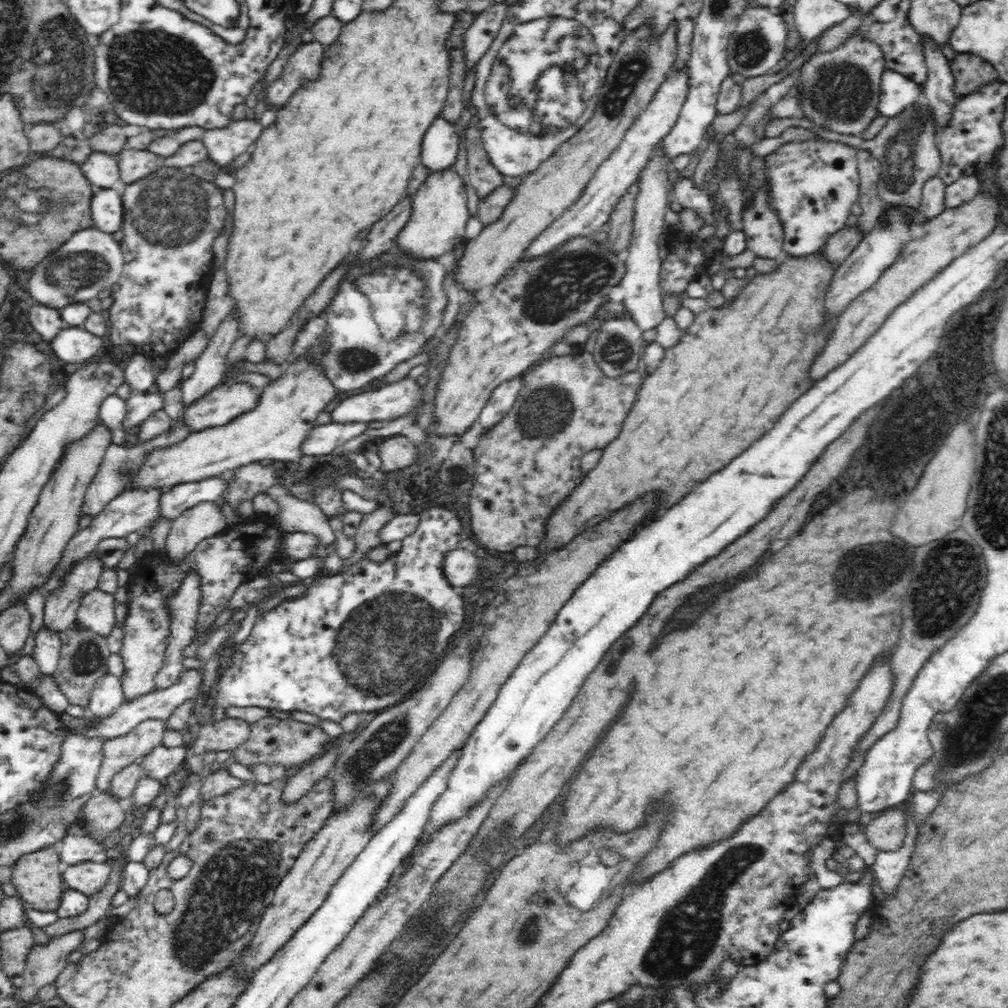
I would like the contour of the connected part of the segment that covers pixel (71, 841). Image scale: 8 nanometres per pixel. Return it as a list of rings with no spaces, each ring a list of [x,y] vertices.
[[[69,834],[56,846],[63,867],[91,861],[98,852],[106,852],[102,843],[81,834]]]

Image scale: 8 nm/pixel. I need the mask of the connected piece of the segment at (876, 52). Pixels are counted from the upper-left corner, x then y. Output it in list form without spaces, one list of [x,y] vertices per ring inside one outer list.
[[[854,34],[842,48],[820,56],[810,56],[798,80],[798,84],[802,86],[799,107],[818,127],[840,134],[858,136],[879,115],[881,77],[885,70],[880,47],[872,41],[862,42]]]

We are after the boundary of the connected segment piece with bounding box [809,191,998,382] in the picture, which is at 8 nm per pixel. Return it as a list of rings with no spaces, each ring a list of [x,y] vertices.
[[[983,191],[972,201],[956,208],[947,208],[942,214],[930,220],[923,220],[923,235],[907,242],[898,258],[880,276],[879,279],[862,294],[858,295],[838,315],[837,323],[827,340],[826,348],[821,350],[810,366],[809,374],[814,382],[824,378],[831,370],[840,366],[860,349],[882,323],[913,294],[944,270],[955,258],[962,256],[972,246],[984,240],[998,224],[998,202],[992,194]]]

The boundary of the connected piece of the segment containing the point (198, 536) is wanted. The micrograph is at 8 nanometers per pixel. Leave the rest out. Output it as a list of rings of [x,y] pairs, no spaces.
[[[213,501],[198,503],[172,521],[166,539],[167,554],[173,560],[188,558],[202,539],[218,534],[225,526],[224,514]]]

